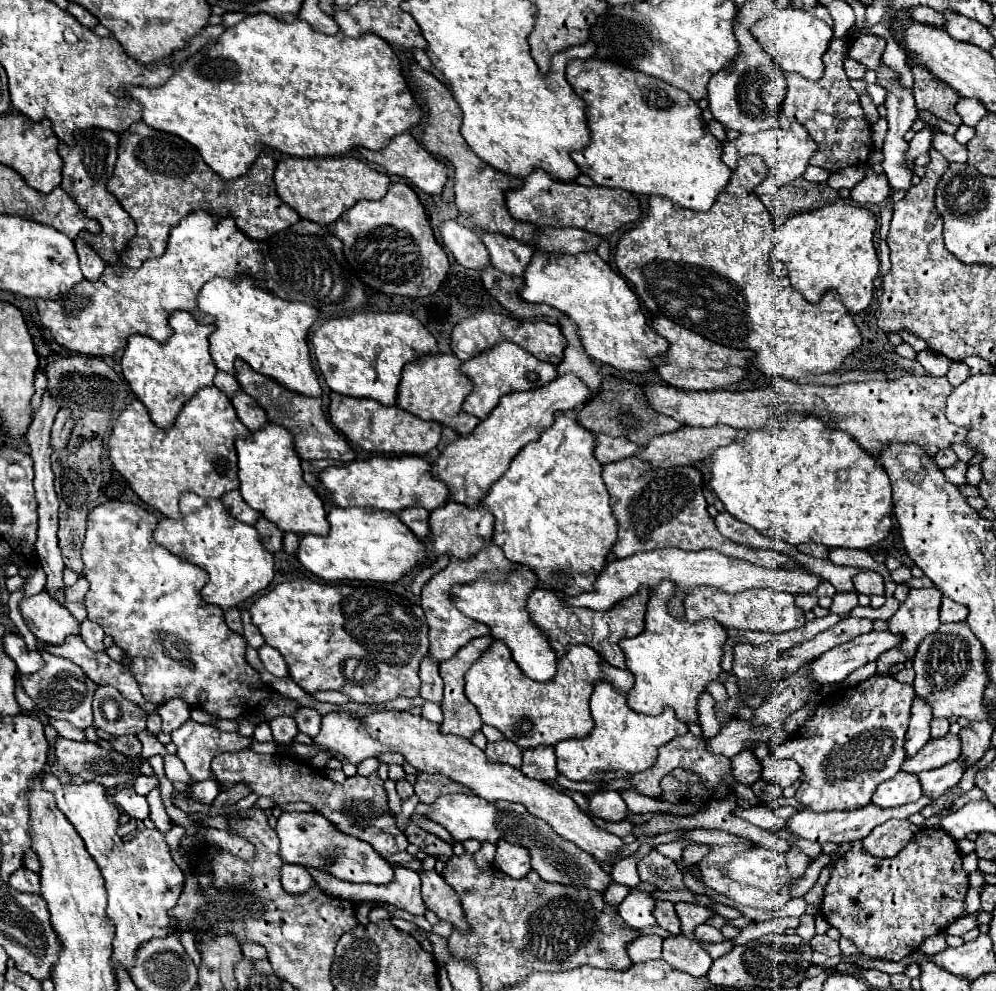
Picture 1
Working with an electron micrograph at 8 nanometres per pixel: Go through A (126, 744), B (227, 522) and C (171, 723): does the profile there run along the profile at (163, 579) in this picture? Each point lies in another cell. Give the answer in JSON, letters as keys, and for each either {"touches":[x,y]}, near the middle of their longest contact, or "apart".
{"A":"apart","B":{"touches":[188,562]},"C":{"touches":[181,699]}}

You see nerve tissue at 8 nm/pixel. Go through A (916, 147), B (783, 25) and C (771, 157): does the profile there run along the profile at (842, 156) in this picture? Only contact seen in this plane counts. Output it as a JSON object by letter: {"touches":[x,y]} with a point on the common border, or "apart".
{"A":"apart","B":{"touches":[822,64]},"C":{"touches":[808,134]}}

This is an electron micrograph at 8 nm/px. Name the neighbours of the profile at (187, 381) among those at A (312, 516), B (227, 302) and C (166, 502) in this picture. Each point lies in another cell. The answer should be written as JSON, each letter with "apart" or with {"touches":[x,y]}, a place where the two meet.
{"A":"apart","B":{"touches":[209,349]},"C":{"touches":[178,413]}}

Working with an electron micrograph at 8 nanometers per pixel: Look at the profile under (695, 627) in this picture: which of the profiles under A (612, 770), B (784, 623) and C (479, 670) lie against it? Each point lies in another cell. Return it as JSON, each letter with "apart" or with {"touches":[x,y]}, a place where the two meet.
{"A":{"touches":[655,715]},"B":{"touches":[704,619]},"C":{"touches":[633,678]}}

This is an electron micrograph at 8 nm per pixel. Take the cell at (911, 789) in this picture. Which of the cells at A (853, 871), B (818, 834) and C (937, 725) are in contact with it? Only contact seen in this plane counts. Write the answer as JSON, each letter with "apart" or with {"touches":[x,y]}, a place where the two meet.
{"A":"apart","B":{"touches":[894,806]},"C":"apart"}

